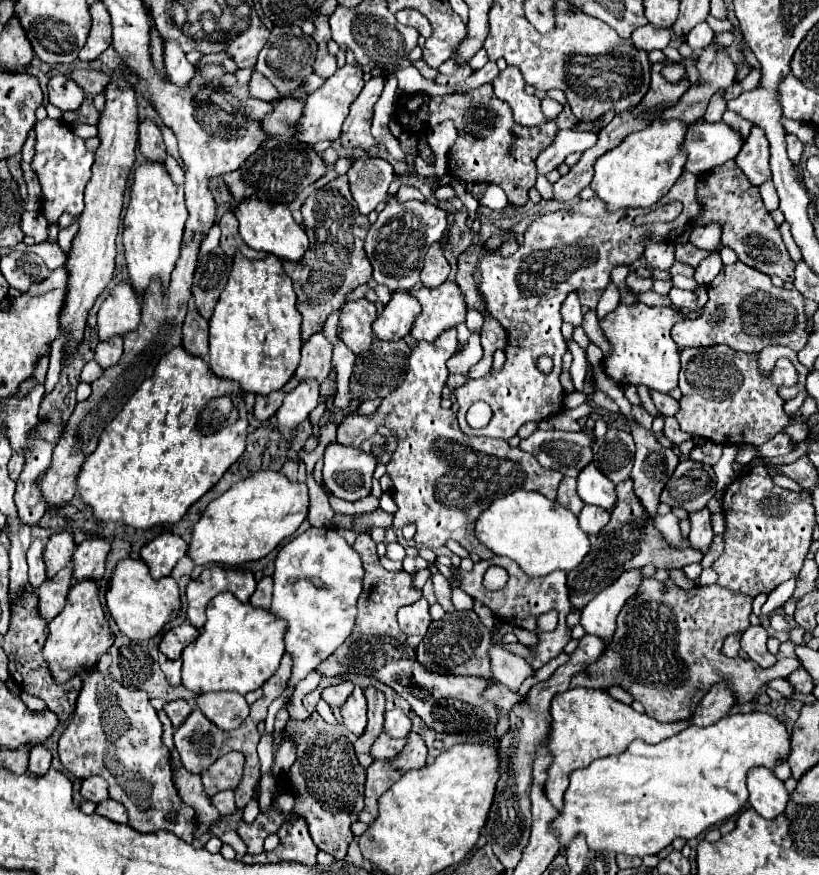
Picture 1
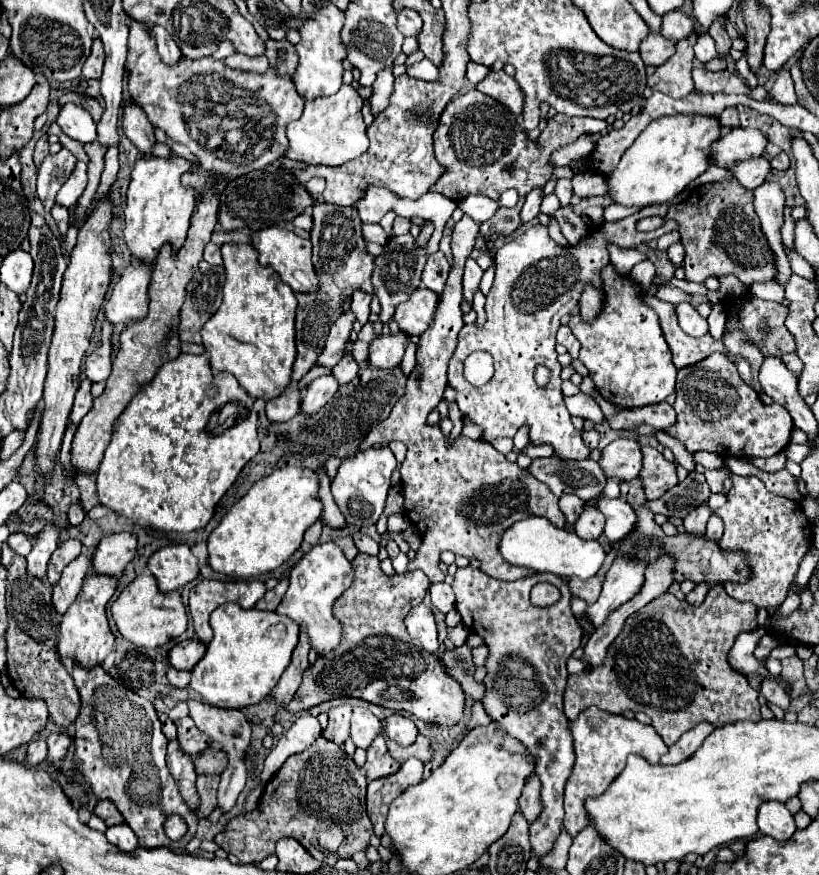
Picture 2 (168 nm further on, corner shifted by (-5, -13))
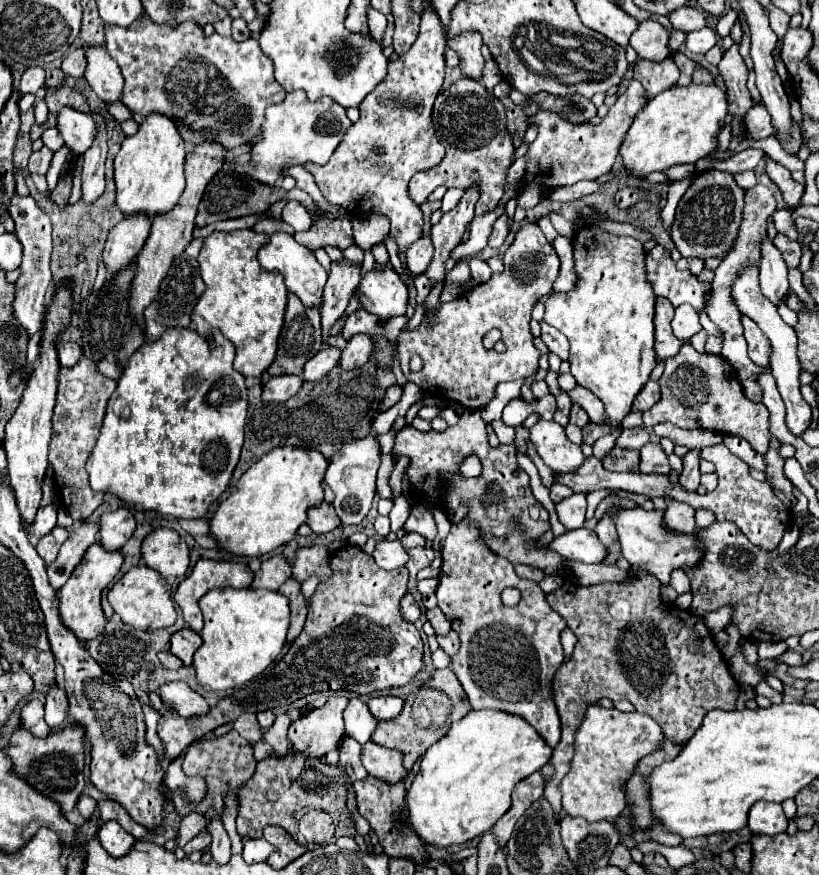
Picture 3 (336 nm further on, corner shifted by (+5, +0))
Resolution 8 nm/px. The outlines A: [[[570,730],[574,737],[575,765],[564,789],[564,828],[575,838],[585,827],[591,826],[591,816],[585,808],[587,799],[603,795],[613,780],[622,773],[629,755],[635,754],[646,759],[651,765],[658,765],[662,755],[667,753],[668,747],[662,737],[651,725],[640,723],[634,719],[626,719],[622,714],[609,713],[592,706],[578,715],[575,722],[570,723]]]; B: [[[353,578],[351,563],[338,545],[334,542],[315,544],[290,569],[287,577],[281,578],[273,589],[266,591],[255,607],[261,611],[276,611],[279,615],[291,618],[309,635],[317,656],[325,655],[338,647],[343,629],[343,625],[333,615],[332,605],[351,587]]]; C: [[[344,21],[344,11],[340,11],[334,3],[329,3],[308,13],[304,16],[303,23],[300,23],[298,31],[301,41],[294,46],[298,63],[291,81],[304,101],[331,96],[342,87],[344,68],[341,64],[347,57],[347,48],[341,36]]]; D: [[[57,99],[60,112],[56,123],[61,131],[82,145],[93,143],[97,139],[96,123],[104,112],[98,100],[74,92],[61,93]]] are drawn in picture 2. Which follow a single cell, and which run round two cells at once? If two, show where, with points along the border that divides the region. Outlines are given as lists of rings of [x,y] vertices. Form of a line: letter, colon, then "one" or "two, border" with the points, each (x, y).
A: one
B: two, border (287, 577), (288, 585), (281, 600), (275, 607), (276, 610)
C: one
D: two, border (60, 107), (67, 102), (77, 103), (90, 114), (95, 123)

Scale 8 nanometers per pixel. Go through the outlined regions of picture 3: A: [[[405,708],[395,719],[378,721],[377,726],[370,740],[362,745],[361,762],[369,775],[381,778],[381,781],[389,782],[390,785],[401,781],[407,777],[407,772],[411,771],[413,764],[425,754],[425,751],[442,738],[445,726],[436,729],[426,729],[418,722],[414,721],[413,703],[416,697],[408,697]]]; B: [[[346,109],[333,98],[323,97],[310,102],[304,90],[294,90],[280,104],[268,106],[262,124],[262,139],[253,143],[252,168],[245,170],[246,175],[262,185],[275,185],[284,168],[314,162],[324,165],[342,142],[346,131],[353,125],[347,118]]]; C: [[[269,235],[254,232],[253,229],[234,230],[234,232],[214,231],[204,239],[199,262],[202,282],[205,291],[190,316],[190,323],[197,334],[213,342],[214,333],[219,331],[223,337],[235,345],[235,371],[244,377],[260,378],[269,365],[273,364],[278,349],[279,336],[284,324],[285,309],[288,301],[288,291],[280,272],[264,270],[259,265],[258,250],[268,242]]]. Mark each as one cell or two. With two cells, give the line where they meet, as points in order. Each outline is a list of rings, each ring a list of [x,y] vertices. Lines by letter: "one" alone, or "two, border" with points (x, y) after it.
A: two, border (370, 740), (372, 739), (387, 748), (397, 749), (401, 753), (402, 764), (407, 771)
B: one
C: one

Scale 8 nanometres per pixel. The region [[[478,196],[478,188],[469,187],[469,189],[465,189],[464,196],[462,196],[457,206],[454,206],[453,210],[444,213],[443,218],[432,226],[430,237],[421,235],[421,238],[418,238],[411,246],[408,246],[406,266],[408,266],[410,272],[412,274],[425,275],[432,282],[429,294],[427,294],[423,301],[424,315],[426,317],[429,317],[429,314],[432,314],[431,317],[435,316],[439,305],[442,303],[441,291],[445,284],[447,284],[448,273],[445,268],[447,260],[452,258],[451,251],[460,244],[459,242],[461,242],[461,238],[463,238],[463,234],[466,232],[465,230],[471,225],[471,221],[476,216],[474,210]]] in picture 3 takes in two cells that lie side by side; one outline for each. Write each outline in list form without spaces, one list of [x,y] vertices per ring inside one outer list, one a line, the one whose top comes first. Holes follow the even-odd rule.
[[[469,187],[469,189],[465,189],[464,196],[462,196],[457,206],[454,206],[453,210],[444,213],[443,218],[441,218],[439,222],[431,228],[430,237],[434,247],[433,260],[430,262],[427,271],[424,273],[425,277],[432,282],[429,294],[427,294],[423,301],[424,315],[426,317],[429,317],[429,314],[432,314],[431,317],[435,316],[439,305],[442,303],[441,291],[445,284],[447,284],[448,273],[445,268],[447,260],[452,258],[451,251],[460,244],[459,242],[461,242],[461,238],[463,238],[463,234],[466,232],[465,230],[467,230],[467,227],[471,225],[471,221],[473,221],[473,218],[476,216],[474,210],[478,196],[478,188]]]
[[[422,236],[408,246],[406,266],[412,274],[424,275],[427,267],[433,260],[434,247],[431,237]]]

